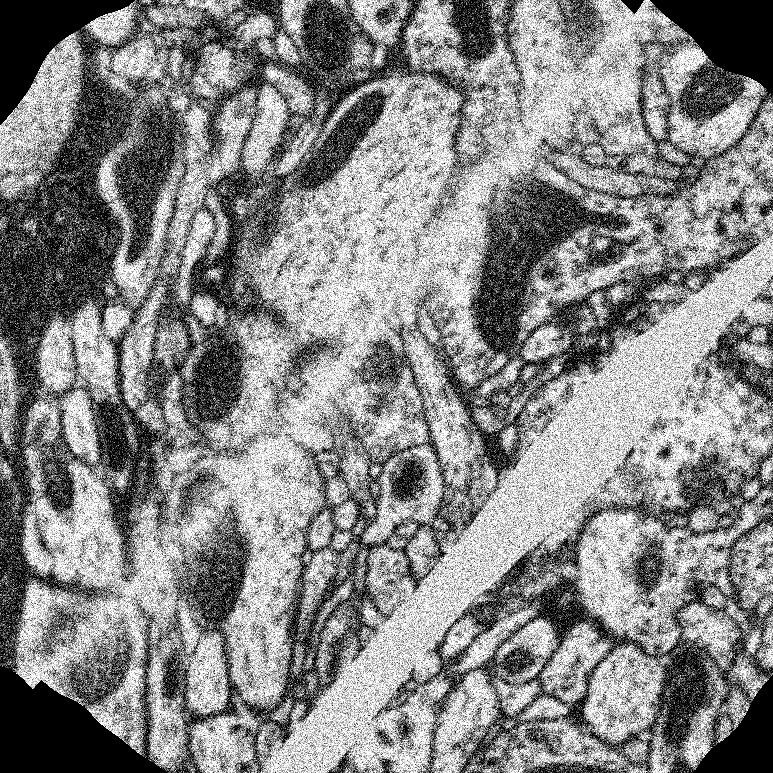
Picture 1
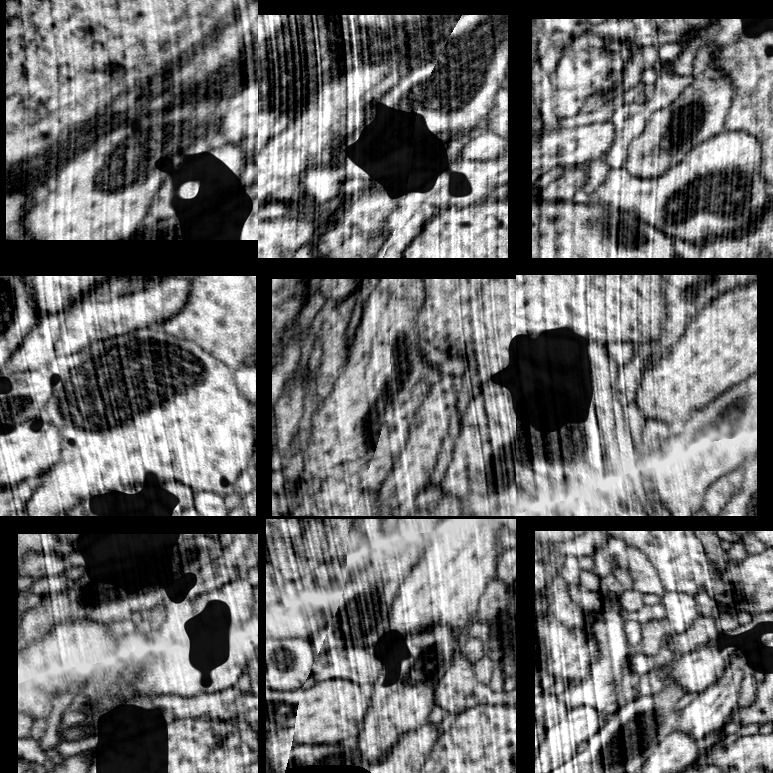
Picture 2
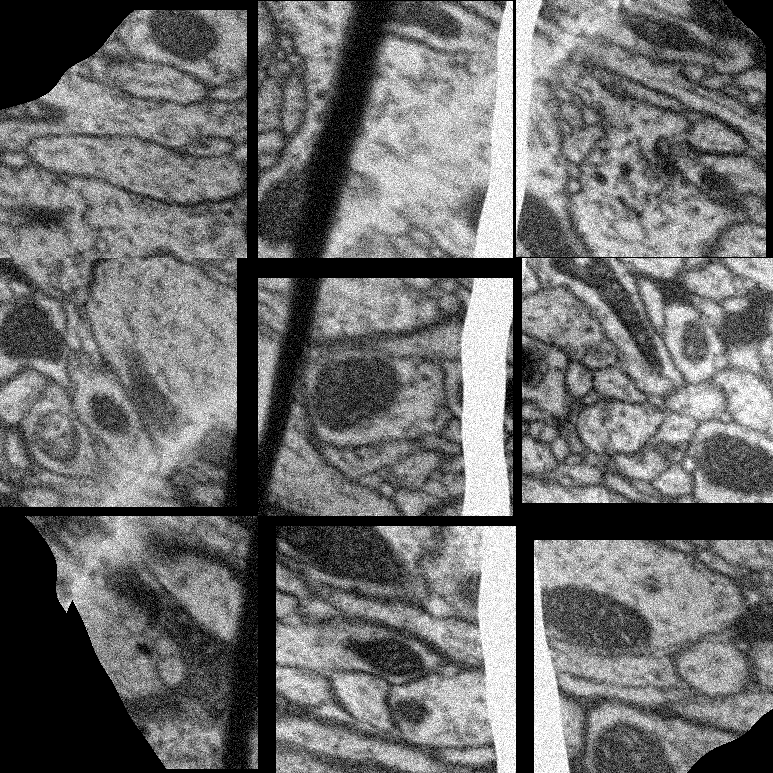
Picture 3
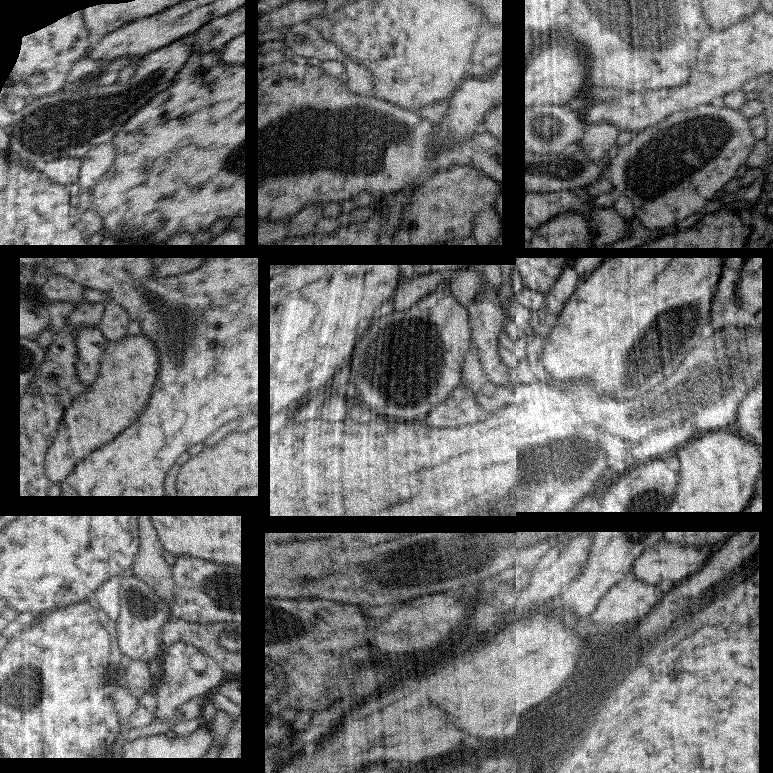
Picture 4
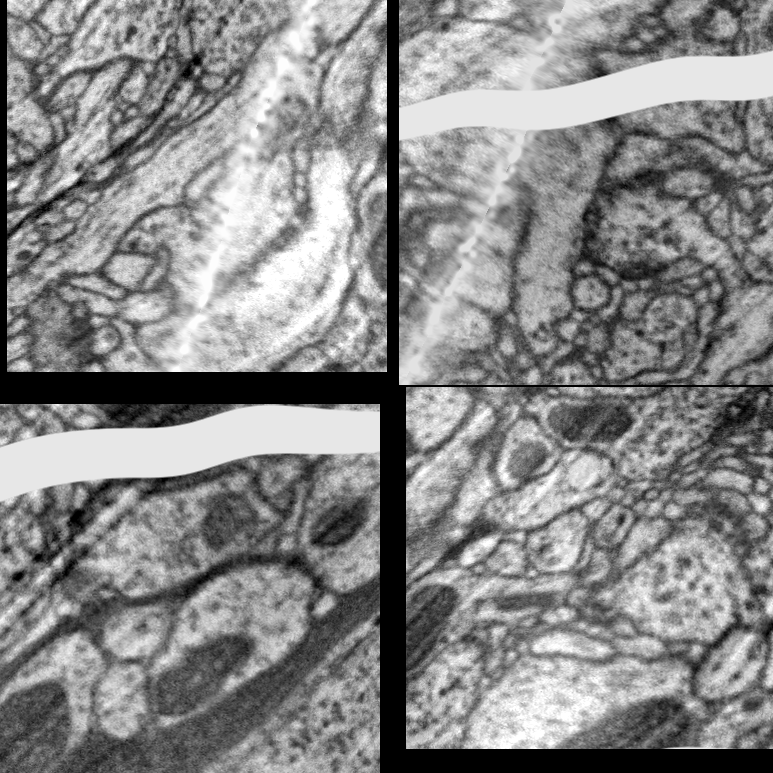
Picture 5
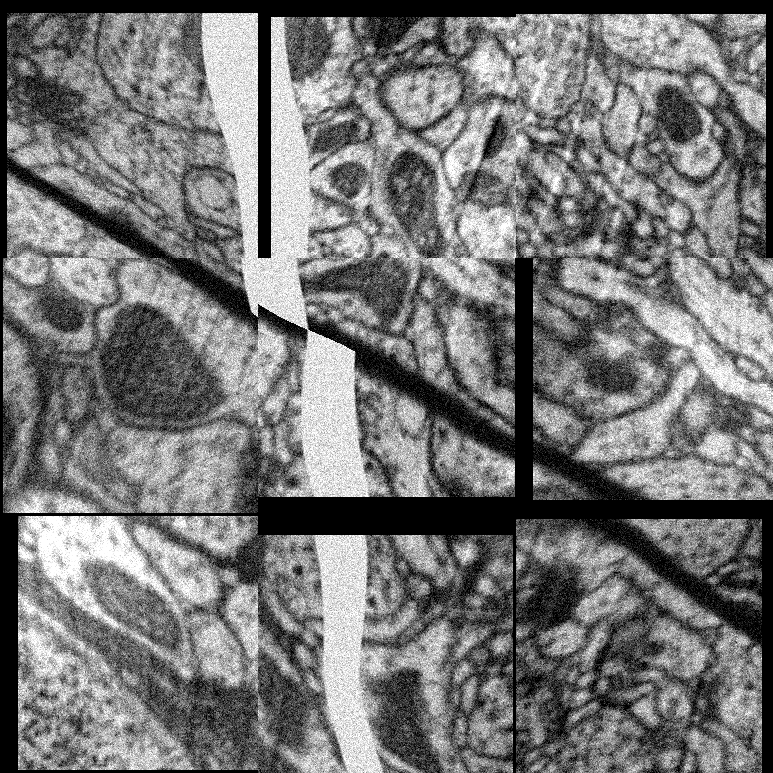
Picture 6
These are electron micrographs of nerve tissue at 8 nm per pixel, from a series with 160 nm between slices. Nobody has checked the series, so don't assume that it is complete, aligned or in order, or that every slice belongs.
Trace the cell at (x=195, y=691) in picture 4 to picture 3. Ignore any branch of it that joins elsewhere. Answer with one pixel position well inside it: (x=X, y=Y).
(x=10, y=401)

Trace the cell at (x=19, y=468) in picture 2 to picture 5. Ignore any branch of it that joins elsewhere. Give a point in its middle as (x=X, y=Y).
(x=738, y=662)

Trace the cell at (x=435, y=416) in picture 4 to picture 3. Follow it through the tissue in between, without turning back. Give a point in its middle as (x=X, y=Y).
(x=356, y=464)

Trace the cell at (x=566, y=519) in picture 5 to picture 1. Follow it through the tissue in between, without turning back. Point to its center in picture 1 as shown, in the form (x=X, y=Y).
(x=390, y=586)

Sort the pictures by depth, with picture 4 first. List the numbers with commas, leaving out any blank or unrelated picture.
4, 3, 1, 2, 6, 5

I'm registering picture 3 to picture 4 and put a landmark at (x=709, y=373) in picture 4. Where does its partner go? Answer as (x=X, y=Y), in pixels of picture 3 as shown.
(x=633, y=683)

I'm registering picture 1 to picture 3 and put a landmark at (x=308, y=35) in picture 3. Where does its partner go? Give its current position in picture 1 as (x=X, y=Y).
(x=715, y=179)

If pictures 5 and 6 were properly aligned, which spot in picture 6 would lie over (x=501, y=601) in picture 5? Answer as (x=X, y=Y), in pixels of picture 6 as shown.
(x=327, y=280)

